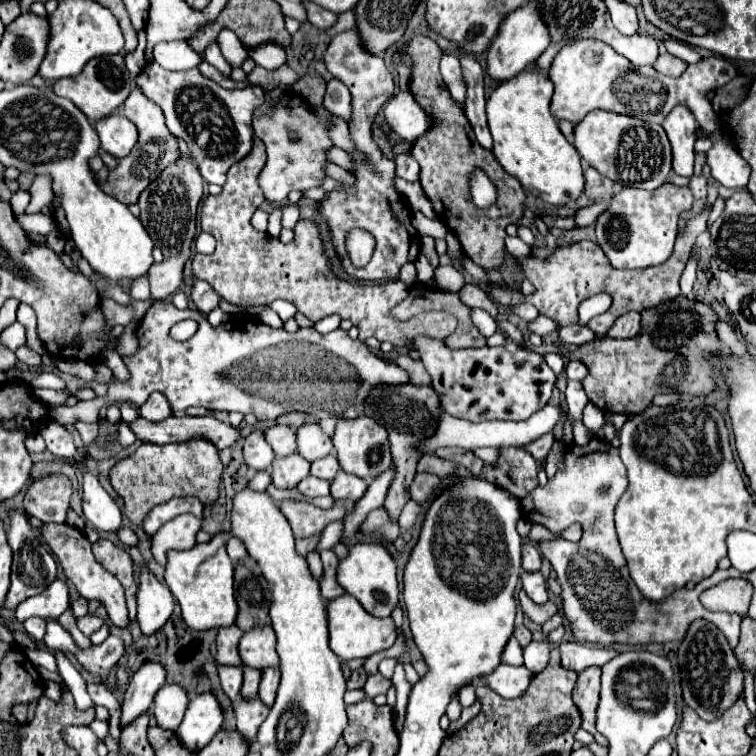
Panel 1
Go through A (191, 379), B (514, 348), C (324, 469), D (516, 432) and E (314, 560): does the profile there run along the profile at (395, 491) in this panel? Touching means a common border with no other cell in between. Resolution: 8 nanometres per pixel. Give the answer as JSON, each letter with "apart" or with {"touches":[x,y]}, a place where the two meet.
{"A":{"touches":[387,384]},"B":{"touches":[436,394]},"C":"apart","D":{"touches":[428,436]},"E":"apart"}

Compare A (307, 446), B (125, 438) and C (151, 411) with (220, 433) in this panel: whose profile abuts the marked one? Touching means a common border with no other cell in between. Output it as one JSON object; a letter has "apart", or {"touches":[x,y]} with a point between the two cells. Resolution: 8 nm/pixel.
{"A":"apart","B":{"touches":[132,431]},"C":{"touches":[152,420]}}

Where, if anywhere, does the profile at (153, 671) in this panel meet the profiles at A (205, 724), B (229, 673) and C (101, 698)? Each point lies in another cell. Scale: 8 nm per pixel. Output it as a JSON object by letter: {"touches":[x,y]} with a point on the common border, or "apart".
{"A":"apart","B":"apart","C":{"touches":[119,716]}}

